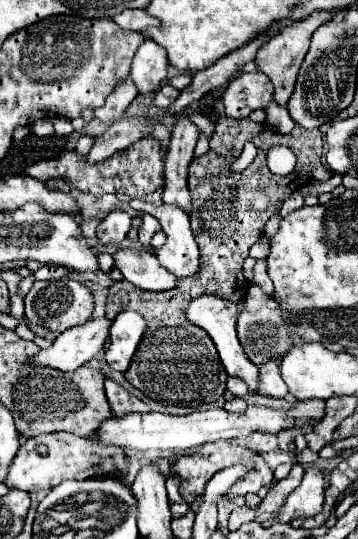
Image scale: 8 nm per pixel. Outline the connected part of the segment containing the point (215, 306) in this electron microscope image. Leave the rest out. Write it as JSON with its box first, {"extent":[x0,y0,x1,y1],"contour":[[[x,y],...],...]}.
{"extent":[186,295,258,393],"contour":[[[200,295],[194,301],[190,301],[190,305],[186,309],[186,319],[210,335],[210,339],[214,341],[214,345],[218,349],[218,355],[220,355],[220,361],[222,361],[226,373],[244,379],[250,387],[250,393],[254,393],[254,385],[258,385],[258,367],[246,357],[246,353],[242,351],[242,345],[238,343],[238,337],[236,337],[236,317],[240,311],[242,311],[242,303],[234,305],[234,303],[228,303],[226,299],[220,299],[214,295]]]}

